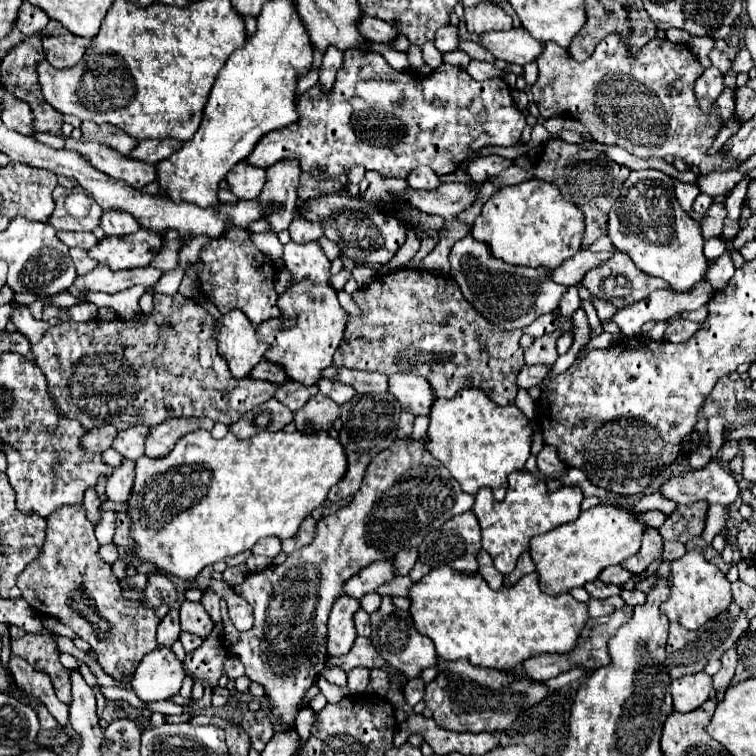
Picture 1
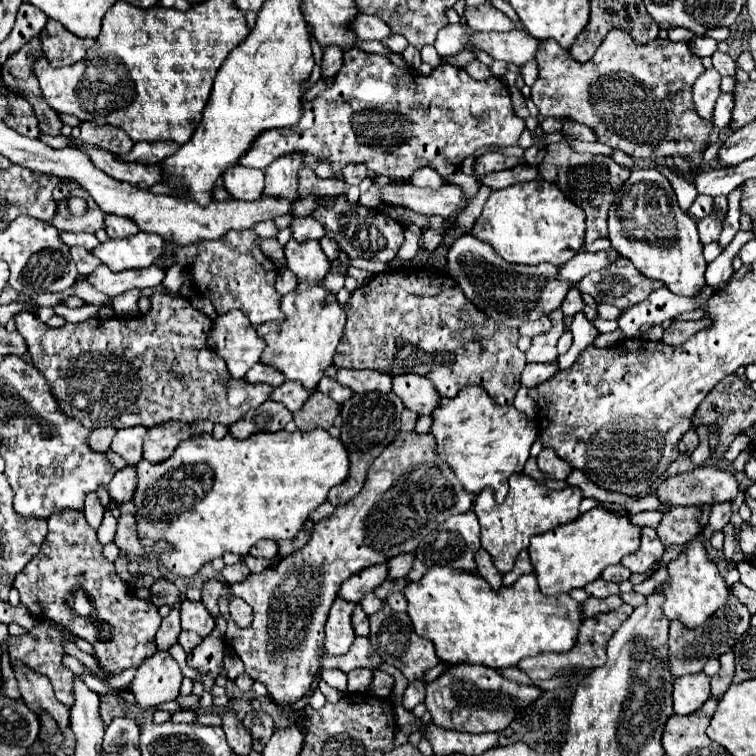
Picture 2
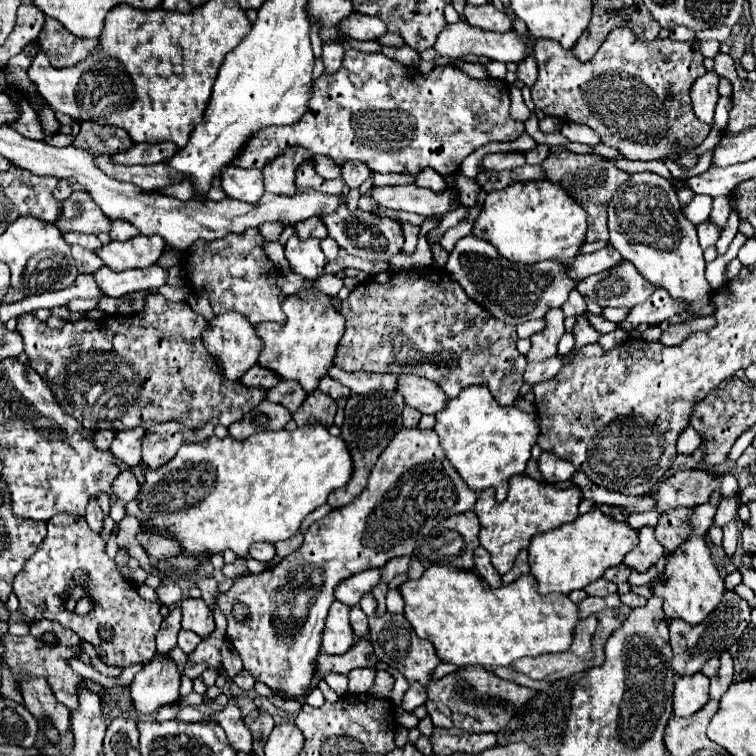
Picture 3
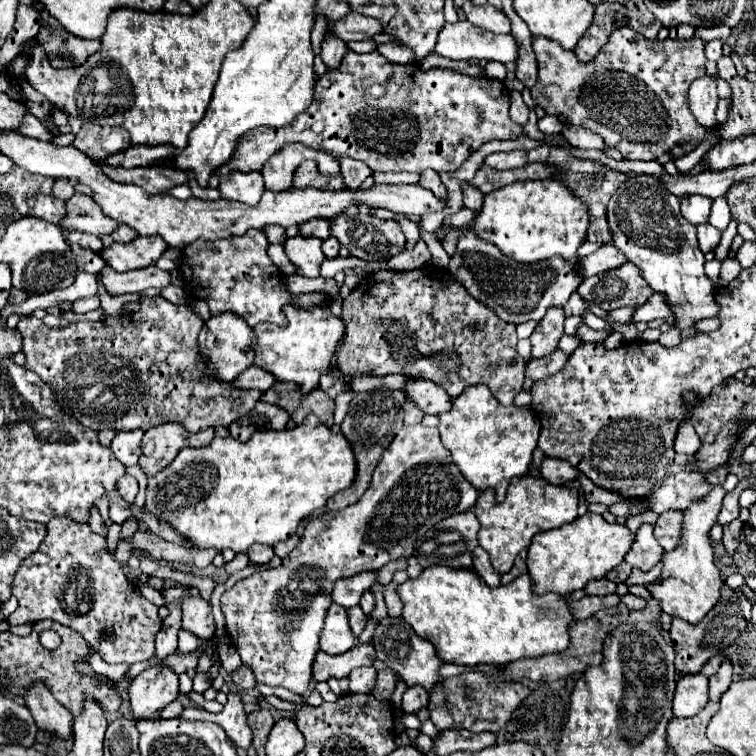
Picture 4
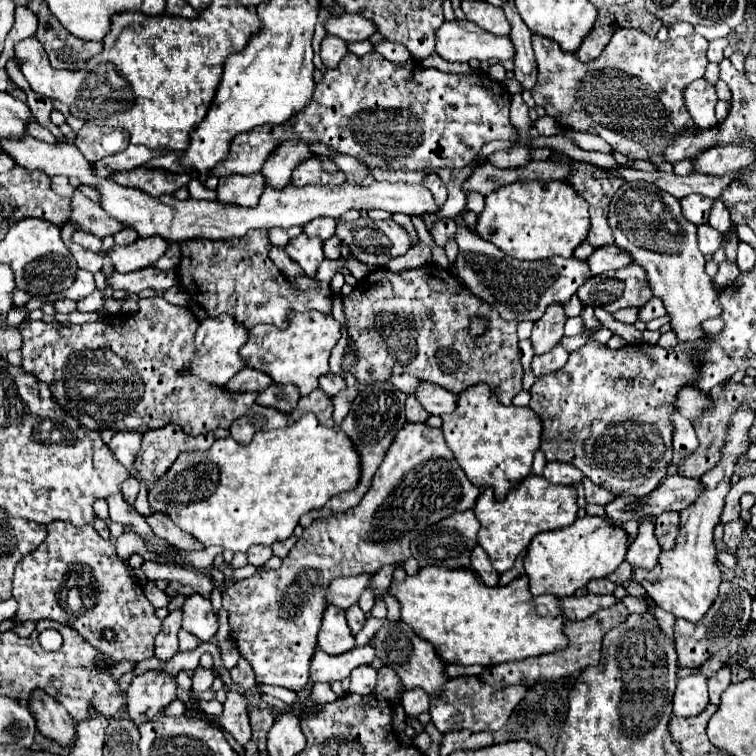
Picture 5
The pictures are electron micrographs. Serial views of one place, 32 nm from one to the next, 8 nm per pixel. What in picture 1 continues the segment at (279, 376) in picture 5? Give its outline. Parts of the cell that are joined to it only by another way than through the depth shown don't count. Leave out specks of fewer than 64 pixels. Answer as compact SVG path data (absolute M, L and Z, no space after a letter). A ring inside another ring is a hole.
M290 240L284 246L284 262L294 284L278 298L282 318L262 322L256 328L256 334L270 346L264 354L264 360L280 366L290 380L296 380L304 386L314 386L322 378L322 370L332 366L332 356L344 336L348 314L338 304L336 290L328 286L330 260L318 242L296 244Z

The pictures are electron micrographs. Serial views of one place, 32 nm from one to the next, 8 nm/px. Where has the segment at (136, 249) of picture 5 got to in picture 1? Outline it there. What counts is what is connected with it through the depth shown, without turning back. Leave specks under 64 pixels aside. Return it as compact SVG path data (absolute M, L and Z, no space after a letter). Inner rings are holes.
M140 228L140 232L134 232L130 236L108 236L100 240L100 244L90 248L90 256L116 272L126 268L148 266L160 252L160 248L162 238L158 238L158 234L154 232L146 232Z

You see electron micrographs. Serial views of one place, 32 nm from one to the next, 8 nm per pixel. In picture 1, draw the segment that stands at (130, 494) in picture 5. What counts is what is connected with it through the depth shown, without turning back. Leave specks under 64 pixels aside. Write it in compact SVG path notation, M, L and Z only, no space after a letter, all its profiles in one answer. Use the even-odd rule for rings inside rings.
M124 460L122 466L114 468L114 476L110 476L108 480L106 494L110 500L126 502L130 498L132 486L134 486L134 462Z

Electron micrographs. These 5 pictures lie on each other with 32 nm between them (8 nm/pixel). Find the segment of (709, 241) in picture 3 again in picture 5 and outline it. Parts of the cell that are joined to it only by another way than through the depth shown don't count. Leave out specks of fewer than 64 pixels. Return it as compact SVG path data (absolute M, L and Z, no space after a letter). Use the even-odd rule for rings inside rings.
M698 226L698 248L704 256L714 254L722 244L722 234L712 226Z

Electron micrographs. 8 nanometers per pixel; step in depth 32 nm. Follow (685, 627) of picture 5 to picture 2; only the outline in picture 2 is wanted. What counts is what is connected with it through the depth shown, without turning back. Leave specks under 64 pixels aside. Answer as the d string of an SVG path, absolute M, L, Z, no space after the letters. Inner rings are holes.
M728 594L728 602L724 608L720 608L714 616L710 616L710 620L706 620L706 624L698 626L698 628L686 628L682 622L674 620L670 622L670 670L674 676L684 676L684 674L696 674L702 672L704 664L710 658L718 658L720 654L728 652L734 642L748 630L750 626L750 612L748 608L734 598L734 594Z

